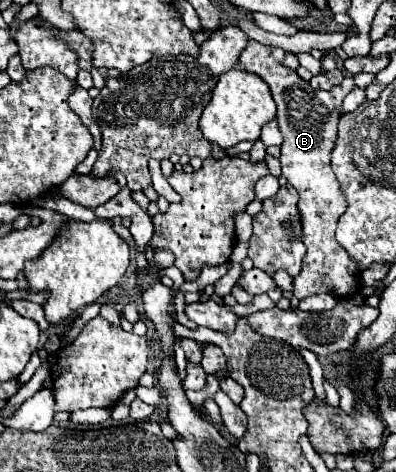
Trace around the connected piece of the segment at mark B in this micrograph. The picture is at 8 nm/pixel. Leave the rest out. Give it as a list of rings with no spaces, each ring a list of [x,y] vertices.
[[[251,39],[240,55],[240,65],[246,71],[260,75],[272,89],[272,97],[278,105],[276,121],[284,135],[282,143],[282,175],[288,183],[298,191],[298,209],[302,219],[302,241],[306,245],[306,257],[302,261],[302,271],[294,277],[294,295],[298,299],[330,293],[336,299],[346,299],[356,293],[358,283],[358,265],[350,261],[350,255],[338,245],[334,231],[340,215],[346,211],[346,197],[342,197],[342,189],[334,171],[330,169],[330,149],[334,149],[334,137],[338,133],[338,117],[342,115],[342,101],[352,91],[352,79],[344,79],[332,91],[316,91],[298,77],[296,71],[282,67],[284,51],[276,47],[262,45]]]

